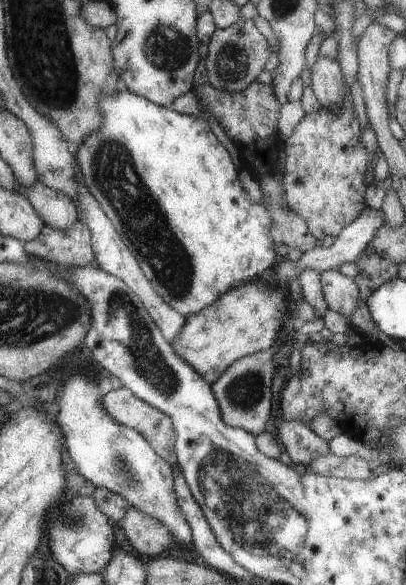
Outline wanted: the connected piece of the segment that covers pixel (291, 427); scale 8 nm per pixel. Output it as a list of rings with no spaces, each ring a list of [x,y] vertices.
[[[286,421],[278,425],[276,437],[284,446],[290,460],[295,465],[307,467],[308,463],[312,463],[310,459],[316,455],[330,454],[328,443],[324,439],[320,439],[307,425],[300,421]]]

